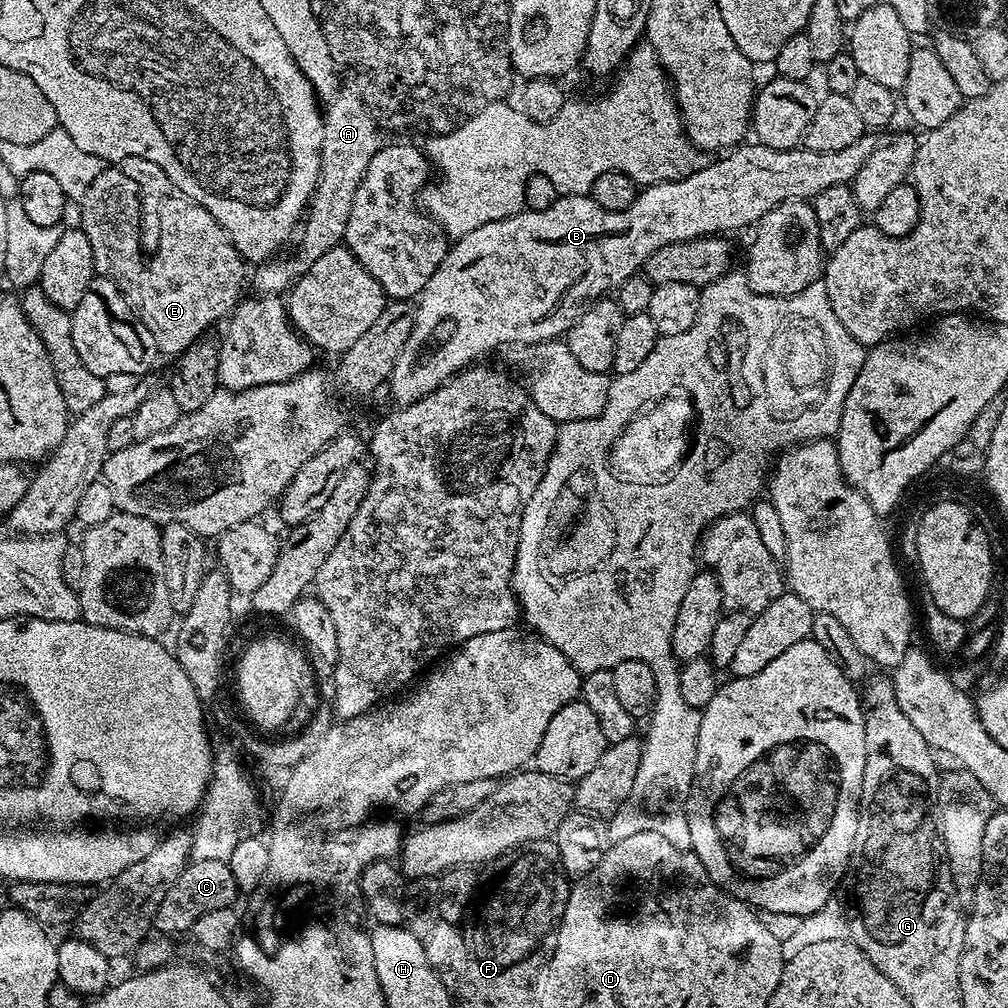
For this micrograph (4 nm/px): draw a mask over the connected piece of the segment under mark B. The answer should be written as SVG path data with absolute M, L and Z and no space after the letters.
M866 134L858 138L858 142L846 146L846 150L833 152L811 152L803 146L779 152L759 142L744 142L716 158L721 160L705 163L704 167L689 172L680 180L647 185L637 191L634 202L626 206L624 212L602 210L588 194L560 194L554 206L546 206L546 210L521 210L501 220L486 222L486 226L478 226L478 230L470 230L470 234L459 237L449 247L442 266L434 270L434 278L426 282L418 297L414 330L410 330L410 338L406 338L406 346L402 346L402 354L398 354L390 377L395 403L403 406L418 402L457 372L498 351L500 344L535 346L541 343L542 335L536 327L576 295L580 285L586 300L595 302L605 294L615 293L626 278L637 275L646 258L650 258L654 250L662 250L662 246L696 240L699 236L729 234L735 228L755 225L782 202L815 198L830 186L848 184L858 170L862 170L866 158L874 154L878 140L872 136L875 135Z

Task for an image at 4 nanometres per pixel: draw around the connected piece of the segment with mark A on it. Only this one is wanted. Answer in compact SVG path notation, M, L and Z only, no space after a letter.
M343 90L323 109L324 137L320 151L320 177L316 183L316 192L307 206L306 215L298 228L296 256L284 256L265 260L251 273L250 284L257 293L265 296L284 294L290 285L302 278L326 250L337 247L344 239L346 222L350 218L350 206L354 202L354 194L366 174L366 166L370 166L370 158L382 147L381 129L369 111L364 112L360 101L349 96Z

